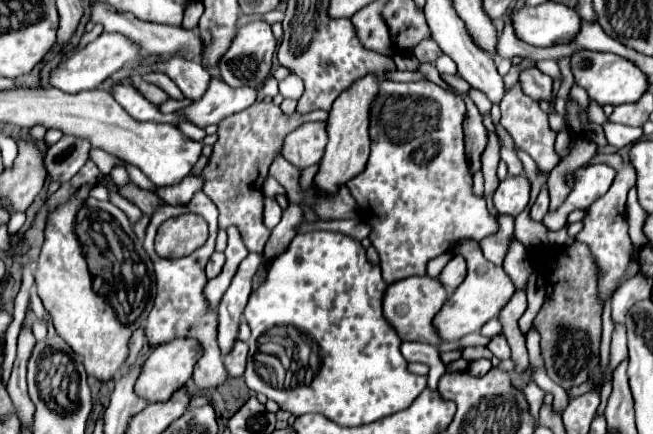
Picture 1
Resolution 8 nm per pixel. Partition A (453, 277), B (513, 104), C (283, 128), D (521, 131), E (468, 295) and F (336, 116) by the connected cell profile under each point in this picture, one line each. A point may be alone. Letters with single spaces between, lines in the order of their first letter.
A
B D
C
E
F

